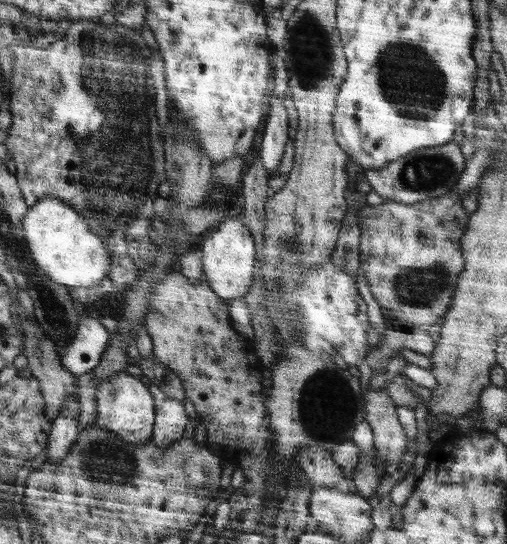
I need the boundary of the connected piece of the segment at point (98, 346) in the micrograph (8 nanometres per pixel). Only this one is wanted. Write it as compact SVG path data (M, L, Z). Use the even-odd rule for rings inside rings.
M85 316L78 336L60 352L63 365L77 376L94 371L101 365L111 339L112 335L98 318Z

